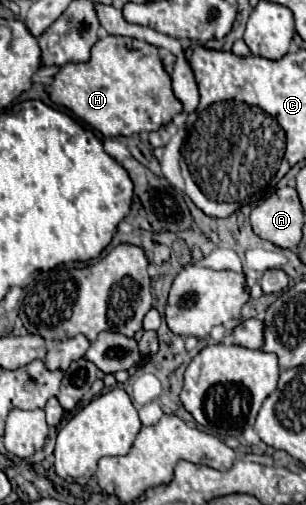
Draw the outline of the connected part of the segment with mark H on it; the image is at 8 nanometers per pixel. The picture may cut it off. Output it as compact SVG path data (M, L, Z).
M113 34L97 40L89 62L67 62L61 66L51 86L47 86L47 94L55 104L69 108L109 138L159 130L183 108L173 96L171 78L163 70L157 48L145 40Z

